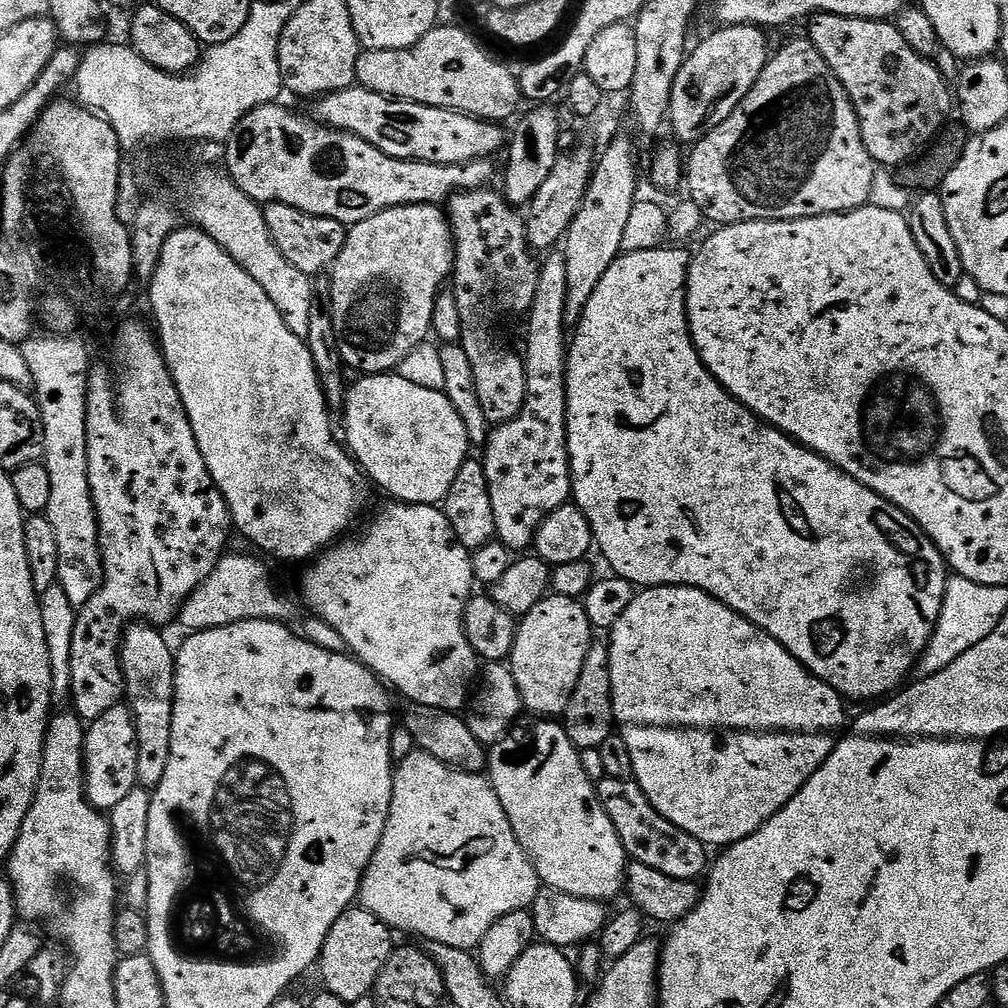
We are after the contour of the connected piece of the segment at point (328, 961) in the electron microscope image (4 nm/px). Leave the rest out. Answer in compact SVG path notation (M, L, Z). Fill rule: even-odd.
M353 906L345 910L330 926L326 942L320 951L318 969L324 979L323 987L342 998L350 1006L356 1000L365 999L375 989L378 974L394 950L393 929L383 924L379 918L363 906Z

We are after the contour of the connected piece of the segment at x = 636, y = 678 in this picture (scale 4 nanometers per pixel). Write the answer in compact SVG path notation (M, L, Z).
M667 584L661 588L646 588L637 591L634 602L630 602L630 606L626 609L626 614L622 614L622 618L618 618L618 622L610 629L612 640L607 641L608 653L610 654L610 682L612 683L612 715L614 717L615 727L618 729L618 736L624 739L624 748L628 751L628 756L632 759L632 772L637 784L640 785L642 791L646 794L646 798L652 803L666 819L674 822L674 826L678 826L682 830L686 830L686 834L690 834L694 838L698 838L705 846L713 846L712 844L720 844L719 846L727 846L729 844L737 844L742 842L742 838L746 838L750 834L754 834L762 827L767 820L774 818L774 814L778 814L778 810L782 810L790 802L790 798L794 798L794 794L798 794L798 790L802 790L802 786L808 781L812 775L820 769L826 762L828 755L836 749L836 741L838 737L845 731L846 720L844 724L844 704L845 697L833 690L826 682L822 682L817 676L813 676L804 665L794 659L788 651L768 632L764 632L756 624L751 624L741 612L735 612L730 606L726 606L722 601L716 600L709 592L703 592L701 588L687 588L681 584Z

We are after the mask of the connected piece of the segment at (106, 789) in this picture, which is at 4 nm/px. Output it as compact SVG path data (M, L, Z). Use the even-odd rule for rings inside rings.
M121 702L102 718L91 721L84 733L84 793L97 810L111 810L138 787L138 738L132 711Z

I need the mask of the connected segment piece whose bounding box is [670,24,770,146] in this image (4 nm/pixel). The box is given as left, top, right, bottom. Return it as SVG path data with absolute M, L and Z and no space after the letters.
M734 24L731 25L727 30L720 30L724 32L716 32L712 36L712 40L708 40L704 44L704 48L700 48L696 52L696 56L689 55L687 60L683 66L680 67L680 78L674 82L674 90L672 91L672 107L670 109L670 128L672 124L672 132L676 136L680 136L680 140L684 144L688 144L687 146L694 146L697 142L706 135L711 128L716 128L720 125L721 120L725 120L726 118L730 118L730 114L734 114L734 110L736 109L736 104L738 102L742 102L742 98L746 94L750 94L750 90L752 89L752 81L757 80L760 76L760 71L766 65L768 65L768 61L770 59L770 51L768 52L768 40L763 36L763 31L754 30L753 25L751 24Z

